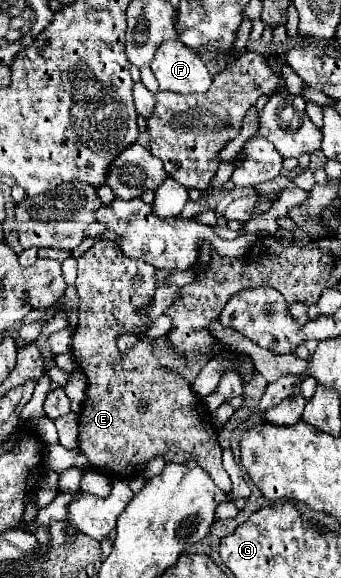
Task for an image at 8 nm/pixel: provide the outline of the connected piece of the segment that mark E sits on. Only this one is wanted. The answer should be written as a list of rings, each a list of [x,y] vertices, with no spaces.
[[[101,240],[91,250],[87,250],[83,256],[79,256],[77,260],[79,264],[79,272],[77,272],[77,280],[75,280],[75,290],[77,290],[77,296],[79,296],[79,312],[77,312],[77,318],[79,318],[79,326],[75,330],[75,336],[73,336],[73,356],[79,364],[79,368],[83,370],[83,374],[87,376],[87,398],[83,402],[83,412],[79,416],[79,450],[89,458],[89,464],[91,468],[97,468],[97,470],[103,470],[103,472],[111,472],[111,474],[117,474],[117,478],[131,478],[133,474],[139,472],[139,466],[143,466],[143,462],[155,458],[155,456],[163,456],[167,462],[187,462],[187,458],[199,458],[199,462],[203,462],[203,466],[207,466],[207,470],[211,470],[211,478],[215,478],[215,484],[221,488],[221,490],[231,490],[231,480],[225,472],[225,468],[221,466],[221,444],[217,440],[217,430],[213,426],[213,420],[211,416],[207,414],[207,406],[199,404],[201,400],[197,398],[197,394],[191,390],[191,386],[181,378],[181,376],[175,376],[173,372],[165,372],[163,368],[157,366],[157,358],[155,358],[155,342],[153,340],[147,340],[147,338],[141,338],[141,342],[131,348],[127,354],[119,354],[117,350],[117,336],[119,334],[125,334],[125,332],[137,332],[141,336],[141,328],[143,324],[151,322],[147,318],[139,318],[137,316],[137,308],[141,306],[147,306],[155,294],[155,268],[143,260],[133,260],[133,258],[127,258],[123,256],[121,248],[116,241]]]

